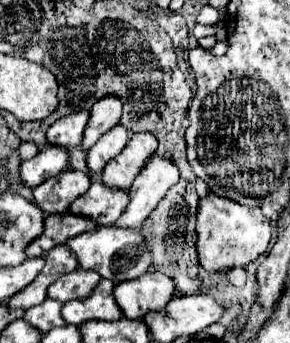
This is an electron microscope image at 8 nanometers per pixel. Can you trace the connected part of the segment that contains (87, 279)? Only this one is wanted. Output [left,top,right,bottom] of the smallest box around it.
[47,268,101,302]

